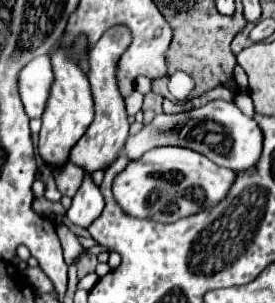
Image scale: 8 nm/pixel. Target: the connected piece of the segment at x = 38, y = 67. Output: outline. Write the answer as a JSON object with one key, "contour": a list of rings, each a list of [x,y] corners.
{"contour":[[[38,56],[20,70],[18,92],[20,92],[22,104],[26,108],[26,114],[30,118],[42,116],[52,80],[54,80],[54,74],[52,74],[48,56]]]}

